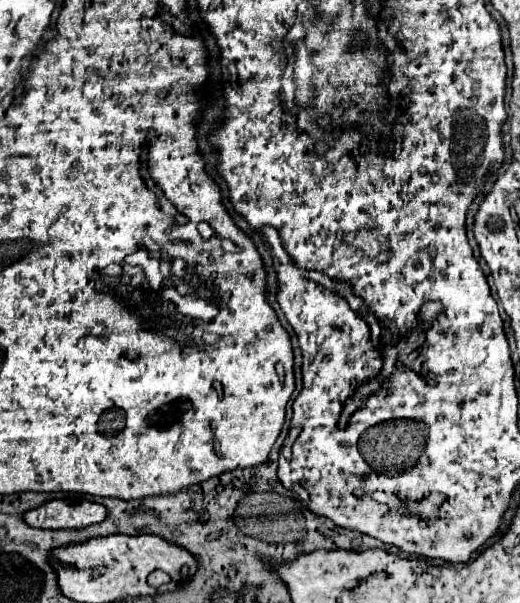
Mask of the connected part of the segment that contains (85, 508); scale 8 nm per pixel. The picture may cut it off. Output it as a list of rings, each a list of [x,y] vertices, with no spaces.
[[[50,500],[38,508],[32,508],[24,512],[22,520],[34,528],[86,528],[92,524],[98,524],[106,518],[106,508],[102,504],[82,500],[76,504],[64,502],[64,500]]]

